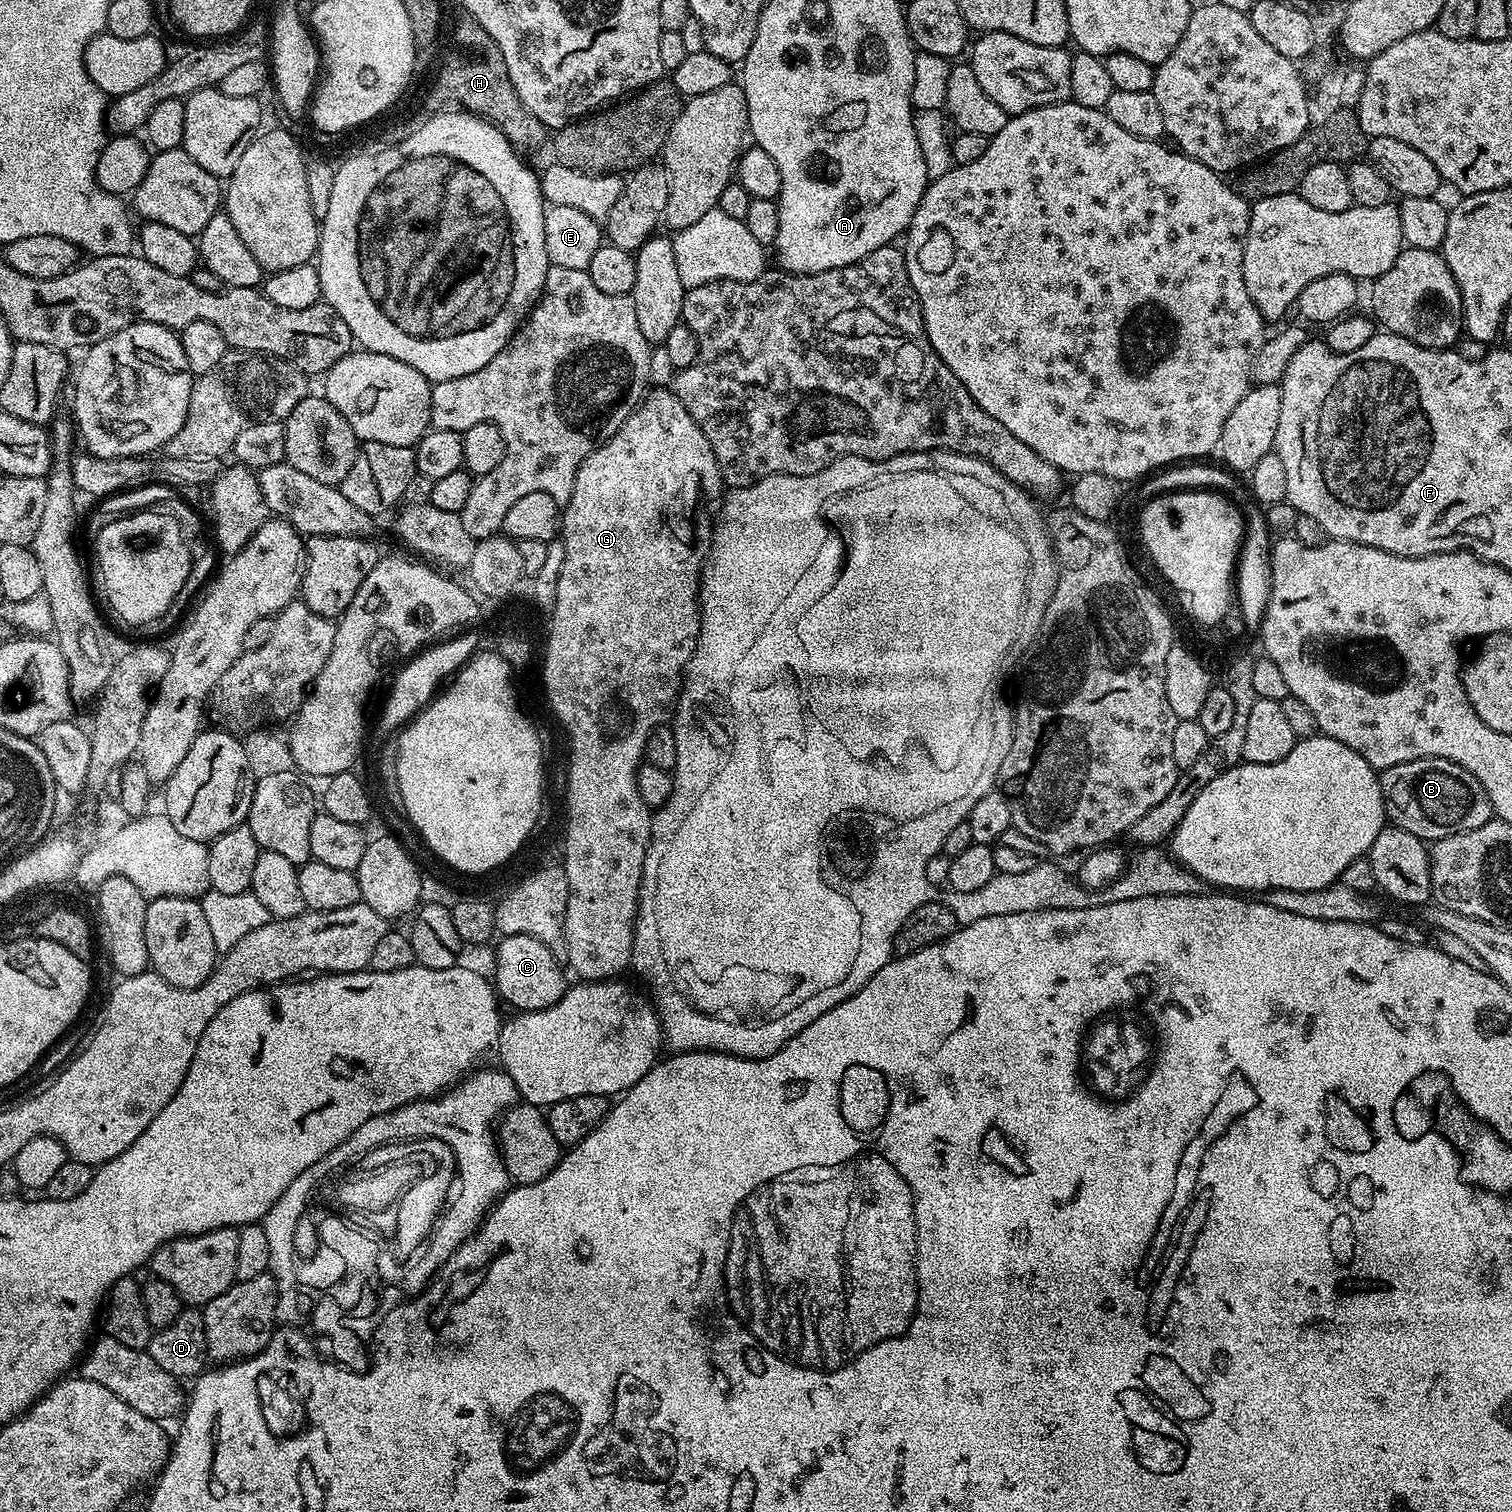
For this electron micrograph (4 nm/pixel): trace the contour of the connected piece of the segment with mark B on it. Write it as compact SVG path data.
M1422 758L1383 769L1380 789L1384 799L1384 815L1395 827L1414 834L1420 840L1441 840L1450 834L1474 830L1493 819L1486 790L1470 770L1462 770L1446 758Z

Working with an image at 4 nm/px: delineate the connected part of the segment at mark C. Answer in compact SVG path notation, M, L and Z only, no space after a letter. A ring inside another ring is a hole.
M514 934L504 936L501 941L496 948L496 976L494 975L494 987L499 999L507 1007L509 1004L516 1008L512 1010L517 1013L541 1012L554 1006L570 987L570 980L564 977L565 969L561 961L556 960L552 951L538 942L538 938Z

